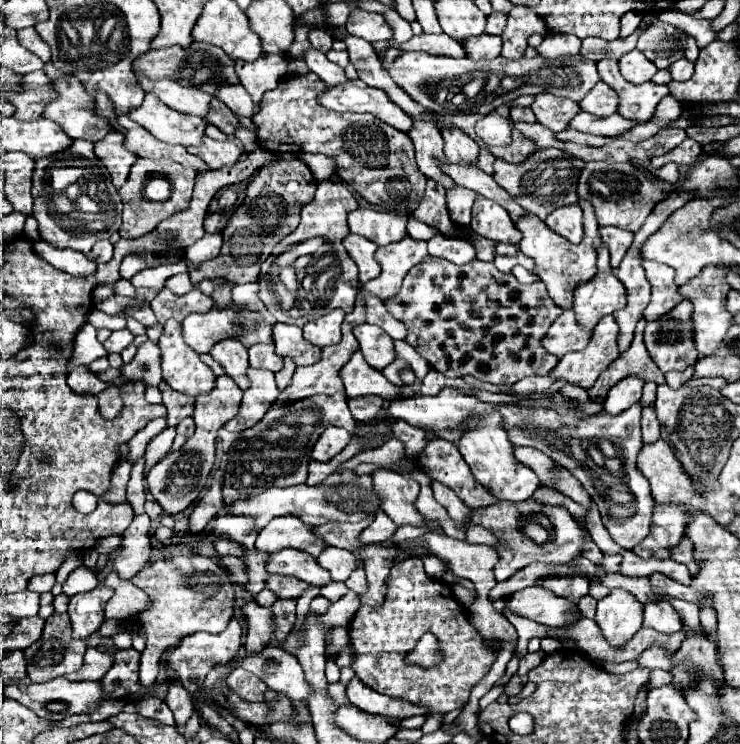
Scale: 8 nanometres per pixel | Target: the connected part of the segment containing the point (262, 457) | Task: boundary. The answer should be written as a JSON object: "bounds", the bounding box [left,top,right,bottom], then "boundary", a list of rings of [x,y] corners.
{"bounds":[223,393,357,505],"boundary":[[[341,393],[333,397],[317,395],[317,397],[289,403],[285,407],[271,407],[265,413],[263,421],[259,421],[251,429],[241,431],[235,437],[231,449],[227,451],[227,467],[225,467],[225,479],[223,479],[223,503],[233,505],[233,501],[241,501],[245,497],[263,493],[271,485],[291,487],[291,485],[305,483],[313,445],[317,443],[317,437],[321,437],[321,433],[329,425],[349,429],[351,435],[357,433],[357,423]]]}

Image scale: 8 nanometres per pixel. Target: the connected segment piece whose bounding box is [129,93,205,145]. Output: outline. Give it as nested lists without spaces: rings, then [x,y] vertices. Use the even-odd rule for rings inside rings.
[[[145,93],[143,105],[129,111],[129,119],[143,125],[151,135],[165,143],[199,145],[205,131],[205,121],[201,117],[173,111],[153,93]]]

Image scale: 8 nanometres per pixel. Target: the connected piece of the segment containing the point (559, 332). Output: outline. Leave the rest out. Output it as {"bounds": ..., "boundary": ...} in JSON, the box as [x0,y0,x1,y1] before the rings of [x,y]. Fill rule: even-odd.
{"bounds":[541,309,591,357],"boundary":[[[567,309],[559,315],[559,319],[549,327],[547,335],[543,337],[541,345],[553,353],[555,357],[563,357],[565,353],[573,353],[573,351],[581,351],[587,347],[591,339],[591,331],[581,329],[575,321],[575,313],[573,309]]]}

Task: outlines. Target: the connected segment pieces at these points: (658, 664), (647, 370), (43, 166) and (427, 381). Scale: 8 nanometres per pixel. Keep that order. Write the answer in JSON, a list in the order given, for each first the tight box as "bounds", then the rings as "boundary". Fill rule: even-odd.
[{"bounds":[637,647,673,671],"boundary":[[[651,647],[647,651],[643,651],[637,657],[637,665],[639,667],[647,667],[647,669],[663,669],[663,671],[671,671],[673,667],[673,657],[665,653],[665,649],[661,647]]]},{"bounds":[587,319,665,401],"boundary":[[[645,319],[639,321],[635,329],[635,339],[629,347],[627,353],[623,353],[619,359],[615,359],[595,381],[595,385],[587,391],[591,401],[605,401],[607,391],[619,383],[625,377],[641,377],[643,381],[655,381],[657,385],[665,383],[665,375],[657,369],[657,365],[651,361],[645,343],[643,343],[643,329],[645,329]]]},{"bounds":[31,141,121,253],"boundary":[[[73,141],[73,145],[59,155],[51,155],[45,159],[37,159],[35,161],[35,173],[33,173],[33,213],[31,217],[37,219],[39,225],[39,235],[43,241],[59,247],[59,249],[75,249],[81,253],[89,253],[91,247],[99,241],[99,239],[109,239],[111,233],[119,231],[121,227],[121,197],[117,193],[117,189],[111,183],[111,175],[109,171],[101,165],[101,161],[95,157],[93,153],[93,143],[89,141]],[[67,165],[79,165],[79,169],[93,169],[93,177],[87,183],[87,195],[89,197],[101,197],[101,211],[97,213],[83,213],[77,207],[71,205],[71,201],[67,199],[67,195],[63,191],[53,191],[51,187],[51,169],[55,167],[67,167]]]},{"bounds":[419,369,472,395],"boundary":[[[435,369],[427,373],[427,377],[421,381],[419,395],[437,395],[445,387],[462,387],[465,390],[472,389],[462,378],[448,378]]]}]

